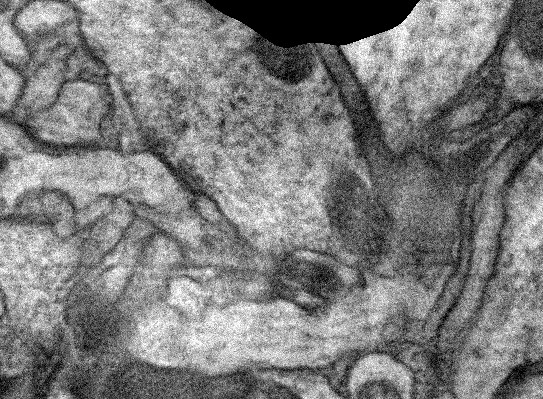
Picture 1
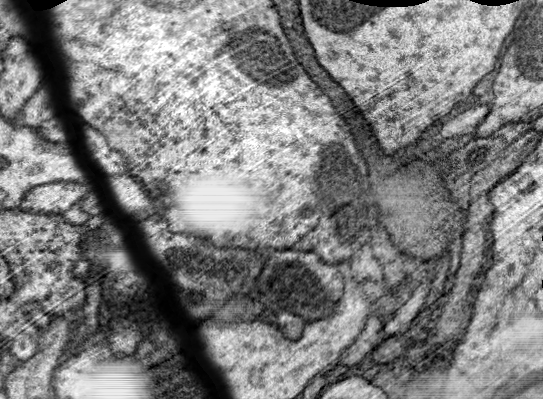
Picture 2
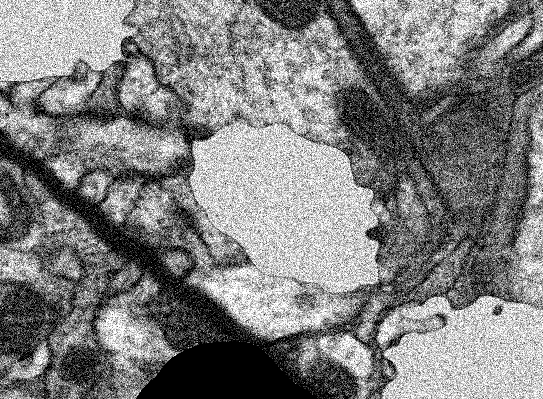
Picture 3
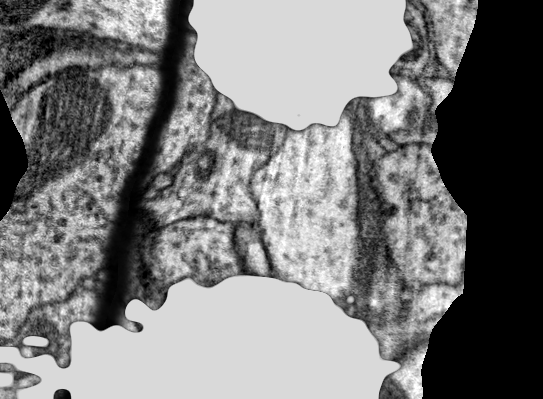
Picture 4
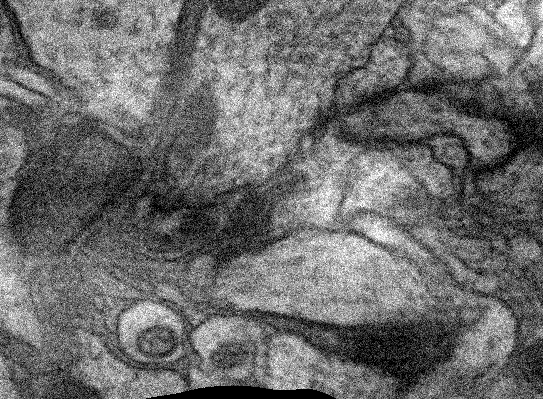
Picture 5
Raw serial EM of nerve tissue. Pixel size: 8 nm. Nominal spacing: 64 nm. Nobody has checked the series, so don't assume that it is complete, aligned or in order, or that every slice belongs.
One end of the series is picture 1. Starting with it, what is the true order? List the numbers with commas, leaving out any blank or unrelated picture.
1, 2, 3, 5, 4

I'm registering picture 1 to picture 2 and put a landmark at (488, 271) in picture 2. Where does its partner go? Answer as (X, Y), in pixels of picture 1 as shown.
(496, 274)

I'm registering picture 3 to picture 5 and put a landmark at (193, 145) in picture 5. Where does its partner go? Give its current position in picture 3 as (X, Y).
(361, 126)

